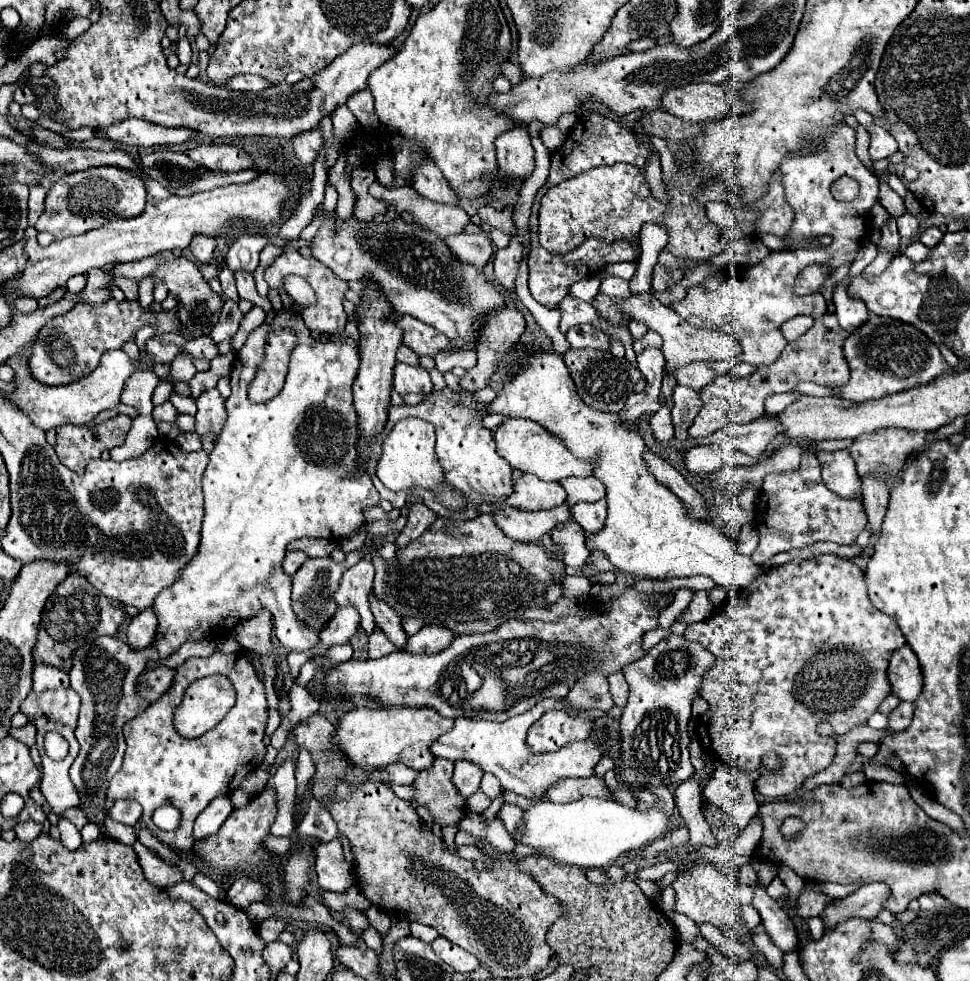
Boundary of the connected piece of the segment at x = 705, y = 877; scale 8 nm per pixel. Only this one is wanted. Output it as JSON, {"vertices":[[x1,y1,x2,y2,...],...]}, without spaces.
{"vertices":[[694,863,678,873,678,879,672,883,672,887,676,891,674,909,678,913,686,915,688,919,692,919,696,923,704,923,704,921,712,923,720,931,740,927,740,905,736,905,736,889,738,889,736,879,722,875,720,871,716,871,714,867,710,867,706,863]]}

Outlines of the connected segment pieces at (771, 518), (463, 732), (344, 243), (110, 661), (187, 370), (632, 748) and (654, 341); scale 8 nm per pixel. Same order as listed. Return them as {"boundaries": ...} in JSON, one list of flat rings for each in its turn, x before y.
{"boundaries":[[[806,451,800,467,784,473,770,473,762,481,762,491,756,507,756,527,760,533,758,549,752,553,752,561,762,565,780,551,792,547,806,547,818,541,834,541,838,545,852,545,856,535,866,527,866,513,862,497,844,499,826,489,820,477,820,463,816,453]],[[544,699,530,711,510,717,502,723,458,717,454,723,454,729,444,733,442,737,438,737,430,745,430,751,434,753,434,757,444,757,450,761,468,759,468,761,480,765,484,771,496,775,502,789,506,789,506,791,514,791,528,799,540,797,546,791,546,787,550,787,560,777,590,777,596,763,602,759,600,749,590,741,572,741,554,753,542,753,542,755,534,755,526,749,526,741,524,741,526,729,536,719,540,719,542,713,546,713,548,709,568,709,568,707,570,705,566,699,564,701,562,699]],[[328,217,320,231,316,233,316,237,312,239,312,253,314,257,324,263,326,267,330,267,340,279,344,281,360,281,362,277,370,277,372,281,376,281,386,297,390,299,390,303,396,309,396,315,414,315,420,321,436,327,440,333,444,333,446,337,462,337,462,345,470,347,462,347,462,349,454,349,454,351,442,351,436,355,436,369,440,373,448,373,454,367,462,367,462,369,470,369,476,365,476,313,484,315,484,319,480,321,480,325,486,323,486,315,492,313,494,309,504,305,504,297,496,291,496,287,492,287,482,273,478,273,478,269,474,269,472,265,464,265,458,259,454,259,454,255,448,251,448,247,442,243,442,239,432,233,432,231,422,231,418,227,406,225,400,217,396,221,390,223,380,223,376,225,374,221,370,223,360,223,354,217,350,221,346,221,342,227,338,227,338,231,334,233,332,225,334,225,336,217]],[[98,637,96,641,92,641,88,645,82,645,74,653,74,665,70,669,70,685,80,695,82,703,80,703,80,715,78,715,78,727,76,727,76,739,80,743,80,753,78,753,78,757,74,759,74,763,70,767,70,779,78,789,80,809,86,813,90,823,104,825,104,821,108,817,108,811,104,809,106,807,106,791,108,791,110,779,122,767,122,757,124,757,124,751,126,751,126,743,124,743,124,737,122,737,122,727,124,727,126,721,130,721,132,717,136,717,140,711,144,711,148,707,148,701,144,701,136,695,136,677,144,671,150,657,153,657,154,660,159,659,154,648,132,651,124,641,114,639,114,637]],[[178,353,176,359,170,363,170,373,168,377,164,377,170,383,178,383,178,381,190,381,196,375,196,369,192,365,192,357,188,357,188,353]],[[670,635,662,639,658,645,654,645,642,659,626,665,622,669,628,685,630,685,630,697,620,717,622,727,622,767,618,777,626,785,634,787,646,787,646,785,666,785,674,789,682,781,690,779,694,775,694,767,688,757,688,721,692,715,692,701,698,697,704,673,714,665,712,653,708,649,702,649,698,641,688,641,682,635]],[[650,329,642,339,634,341,633,350,636,355,639,355,643,349,646,349,648,347,656,347,660,349,662,347,662,344,662,337,654,330]]]}

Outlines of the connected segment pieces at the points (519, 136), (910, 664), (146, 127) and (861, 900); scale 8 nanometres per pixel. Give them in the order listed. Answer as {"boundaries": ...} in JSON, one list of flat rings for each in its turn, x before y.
{"boundaries":[[[514,125,510,131,496,139,498,165,508,177,530,177,534,171,534,149,528,139,528,131,522,125]],[[904,645,904,649,898,649,892,655,888,679,892,683,892,693,898,695,902,701,916,701,918,693,924,689,920,663,908,645]],[[126,119,106,129,96,129,96,137,108,137,116,143,134,145,138,149,148,149,156,145,180,145,190,139,194,131,184,127,162,127,142,119]],[[870,883,860,887,856,893,848,895,846,899,836,901,832,907,826,909,824,913,824,923,826,925,834,925,838,921,844,921,848,917,864,917,864,919,872,919,876,917,876,913,880,913,884,909,884,901,888,901,888,885,884,883]]]}

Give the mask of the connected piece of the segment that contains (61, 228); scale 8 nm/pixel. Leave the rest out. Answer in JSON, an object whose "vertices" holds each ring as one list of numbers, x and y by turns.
{"vertices":[[92,167,86,171,64,175,52,185,46,195,44,213,40,215,36,229,48,231,54,235,55,240,62,240,70,235,82,235,90,229,98,229,108,217,138,217,144,211,144,205,146,189,138,177,118,167]]}

